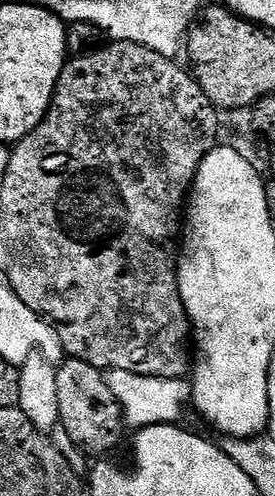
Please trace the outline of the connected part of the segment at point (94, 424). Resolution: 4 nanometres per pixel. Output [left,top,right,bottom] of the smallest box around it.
[56,359,128,458]

